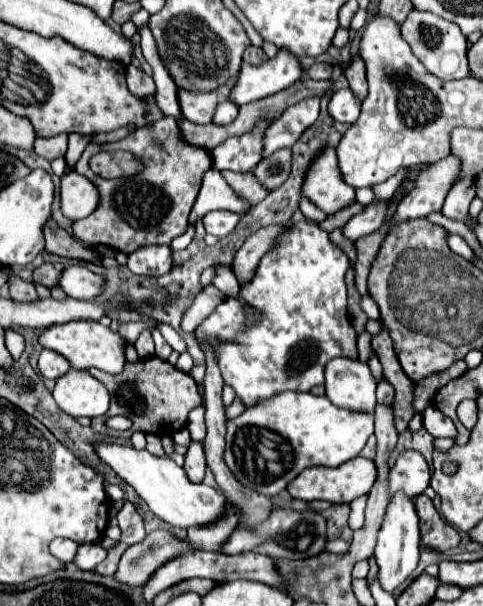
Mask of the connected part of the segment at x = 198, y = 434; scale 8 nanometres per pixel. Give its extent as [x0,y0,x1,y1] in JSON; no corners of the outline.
[188,405,206,441]

